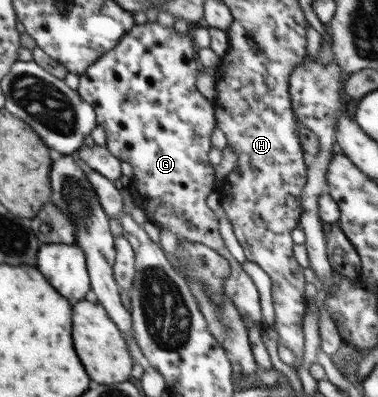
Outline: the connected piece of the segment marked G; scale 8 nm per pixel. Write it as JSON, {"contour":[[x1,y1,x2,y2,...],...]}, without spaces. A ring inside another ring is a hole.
{"contour":[[148,20,136,24,125,33,119,43,111,51,107,51,85,69,79,77,76,90,85,102,91,104,96,112,96,122,102,125,106,136,106,147,121,162,129,162,133,169,131,191,134,194,133,207,141,209,147,219,159,229,171,232,178,242,199,242,215,250,223,256,230,265,230,274,225,281,225,296,235,304,241,314,244,328,267,326,262,315,260,296,253,279,242,268,223,243,219,220,215,212,207,206,207,197,215,191,214,166,209,161,211,136,216,127,216,105,207,100,204,94,197,90,196,80,202,72,198,62,199,55,193,42,191,32,182,34,176,32,167,24,159,24,159,20]]}

